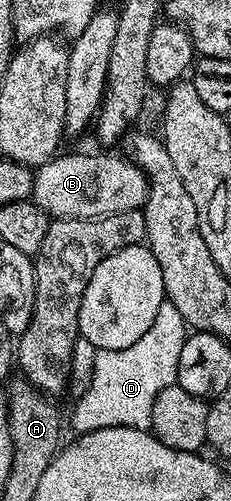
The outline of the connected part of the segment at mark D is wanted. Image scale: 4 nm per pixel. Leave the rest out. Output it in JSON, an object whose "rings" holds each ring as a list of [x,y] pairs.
{"rings":[[[168,301],[159,305],[155,325],[127,349],[97,351],[93,359],[93,380],[73,407],[74,432],[84,433],[95,429],[130,427],[140,431],[151,428],[151,409],[155,397],[163,389],[174,386],[179,369],[179,353],[187,338],[187,326],[175,305]]]}

